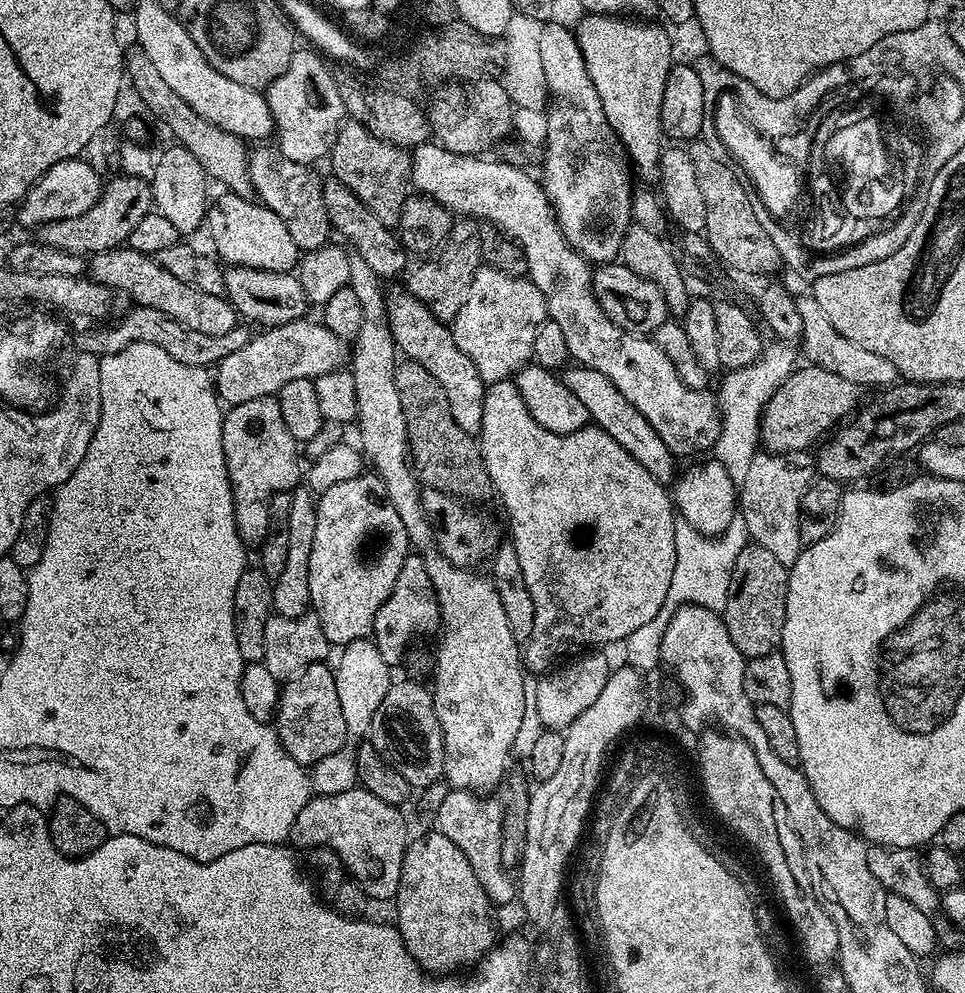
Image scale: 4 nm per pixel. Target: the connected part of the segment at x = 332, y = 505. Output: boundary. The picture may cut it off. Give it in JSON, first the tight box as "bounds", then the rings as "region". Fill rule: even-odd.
{"bounds":[310,478,410,646],"region":[[[357,478],[350,482],[340,482],[338,486],[330,486],[325,492],[319,493],[318,503],[316,506],[316,525],[314,526],[314,550],[310,552],[310,588],[311,588],[311,607],[314,614],[320,619],[322,630],[326,634],[329,645],[345,646],[355,640],[362,640],[371,637],[372,627],[374,626],[374,618],[378,614],[378,610],[382,606],[382,602],[386,602],[386,598],[390,598],[390,590],[394,590],[394,582],[398,582],[398,572],[402,570],[404,560],[410,554],[410,545],[408,543],[408,535],[406,534],[406,526],[402,526],[402,518],[398,518],[398,514],[392,509],[392,505],[380,500],[376,496],[368,493],[368,488],[363,484],[363,479]]]}

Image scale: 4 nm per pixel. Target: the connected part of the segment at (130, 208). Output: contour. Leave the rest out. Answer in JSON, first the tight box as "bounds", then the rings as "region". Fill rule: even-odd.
{"bounds":[39,174,153,258],"region":[[[116,174],[111,179],[109,184],[107,181],[103,185],[98,202],[94,202],[94,206],[90,206],[86,214],[39,225],[39,243],[85,258],[112,252],[118,247],[127,245],[130,230],[134,230],[134,226],[138,226],[138,222],[142,222],[142,218],[146,218],[146,214],[153,211],[152,186],[149,181],[127,174]]]}

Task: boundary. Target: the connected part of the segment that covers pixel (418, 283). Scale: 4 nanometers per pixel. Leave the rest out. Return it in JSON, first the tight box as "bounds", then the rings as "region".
{"bounds":[406,220,484,322],"region":[[[464,220],[455,223],[443,247],[432,259],[421,263],[424,265],[413,274],[409,284],[406,284],[407,291],[428,304],[437,319],[444,322],[454,320],[461,310],[469,294],[473,276],[483,263],[484,244],[467,224],[469,223]]]}

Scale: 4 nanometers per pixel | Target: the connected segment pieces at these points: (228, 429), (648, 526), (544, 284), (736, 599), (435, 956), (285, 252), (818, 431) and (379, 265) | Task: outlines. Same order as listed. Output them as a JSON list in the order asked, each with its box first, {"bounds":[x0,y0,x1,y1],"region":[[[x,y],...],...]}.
[{"bounds":[222,396,302,546],"region":[[[263,396],[262,398],[254,398],[250,402],[233,404],[224,412],[224,421],[222,422],[222,450],[226,454],[228,480],[232,483],[232,501],[234,502],[234,510],[236,511],[236,529],[245,545],[252,546],[252,544],[255,544],[255,546],[260,546],[269,539],[270,531],[268,532],[268,527],[272,524],[272,499],[274,499],[275,496],[282,495],[283,492],[285,492],[285,494],[291,493],[293,489],[299,485],[296,483],[298,483],[299,480],[302,480],[302,468],[300,472],[300,456],[296,453],[296,448],[298,448],[298,441],[290,434],[290,430],[286,430],[286,422],[282,422],[282,410],[278,406],[275,396]]]},{"bounds":[478,379,678,674],"region":[[[511,379],[487,385],[478,443],[495,495],[497,497],[500,495],[500,500],[504,503],[504,512],[508,515],[509,526],[512,527],[510,542],[514,546],[514,550],[518,550],[522,578],[526,578],[526,590],[530,590],[530,598],[534,602],[532,638],[522,648],[522,660],[529,669],[532,667],[534,671],[538,672],[537,674],[544,674],[557,662],[563,661],[565,659],[563,656],[567,652],[572,654],[577,650],[587,649],[589,646],[612,644],[615,640],[624,642],[640,626],[645,626],[655,618],[662,609],[663,603],[666,602],[667,590],[670,588],[671,575],[674,572],[674,534],[678,516],[674,511],[674,500],[669,489],[652,477],[650,470],[646,470],[646,466],[638,463],[625,448],[618,446],[618,442],[614,442],[614,438],[610,438],[610,434],[606,434],[595,426],[589,426],[565,436],[559,436],[538,426],[538,422],[534,422],[534,418],[530,418],[530,410],[526,410],[526,402],[522,402],[522,394],[518,394],[515,383]]]},{"bounds":[410,142,721,457],"region":[[[439,142],[419,144],[411,158],[410,184],[415,191],[417,188],[420,194],[443,204],[453,214],[461,212],[461,217],[477,216],[497,224],[505,237],[519,244],[528,263],[527,275],[534,286],[542,290],[551,323],[566,334],[569,355],[577,365],[606,374],[642,418],[658,430],[658,438],[662,438],[677,457],[707,453],[714,448],[721,426],[717,397],[713,393],[711,396],[708,390],[699,392],[687,388],[682,378],[678,378],[678,370],[674,370],[670,358],[662,354],[653,339],[623,332],[606,318],[592,289],[593,269],[589,261],[566,242],[537,177],[535,180],[530,173],[510,164],[495,165],[476,160],[480,158],[475,155],[459,156]]]},{"bounds":[722,542,789,657],"region":[[[749,542],[741,550],[734,564],[729,597],[726,598],[722,619],[730,634],[730,642],[738,646],[741,657],[761,656],[780,648],[782,630],[786,622],[786,594],[789,565],[778,562],[770,550]]]},{"bounds":[395,831,497,974],"region":[[[429,831],[429,836],[421,840],[413,839],[404,854],[404,865],[400,875],[400,888],[395,894],[395,927],[404,940],[406,950],[429,974],[456,974],[467,964],[475,965],[492,951],[497,943],[496,924],[492,921],[493,901],[488,899],[488,891],[478,882],[478,874],[466,862],[466,854],[438,831]]]},{"bounds":[206,194,298,272],"region":[[[223,194],[211,201],[206,217],[207,231],[212,231],[212,244],[215,255],[219,257],[225,265],[234,268],[253,268],[259,272],[292,272],[298,264],[298,249],[294,246],[294,238],[290,238],[290,230],[269,208],[255,199],[246,196],[234,196]]]},{"bounds":[762,367,862,450],"region":[[[797,367],[792,375],[785,378],[784,383],[769,398],[762,415],[763,427],[780,432],[781,438],[792,450],[803,449],[803,444],[808,444],[819,436],[827,437],[837,427],[836,404],[856,404],[862,392],[859,384],[848,382],[822,368],[807,367]]]},{"bounds":[322,178,409,278],"region":[[[335,178],[325,179],[322,184],[322,189],[329,225],[335,231],[337,228],[352,243],[350,246],[353,251],[362,254],[362,258],[366,258],[370,270],[374,270],[376,276],[387,278],[387,276],[398,275],[407,266],[409,257],[406,255],[397,233],[393,229],[387,228],[378,219],[378,214],[370,211],[341,180]]]}]

